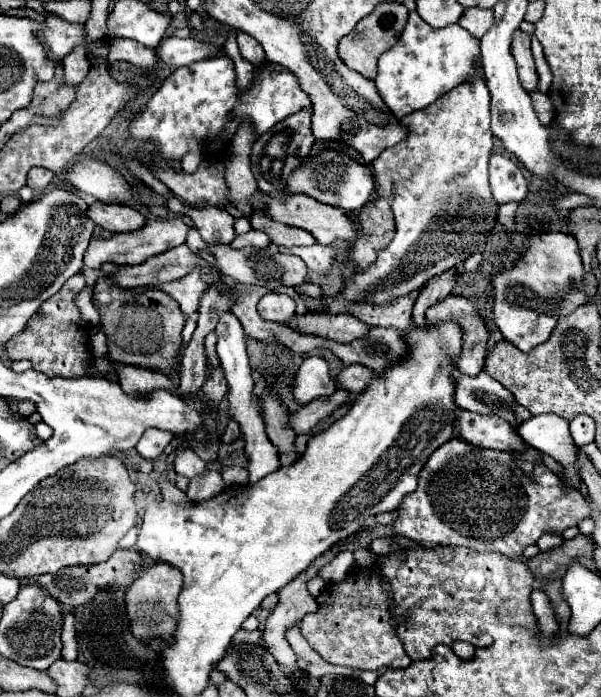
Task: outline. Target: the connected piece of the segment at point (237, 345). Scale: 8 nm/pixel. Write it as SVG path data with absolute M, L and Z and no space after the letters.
M222 313L220 321L214 329L218 343L218 357L220 365L224 369L226 381L228 381L228 401L230 401L230 415L232 419L240 425L240 431L244 435L244 451L248 455L248 471L250 471L250 483L256 483L264 475L276 471L280 467L278 461L278 449L270 443L266 431L264 431L264 421L260 417L260 407L258 407L258 397L254 395L254 379L252 379L252 369L248 363L248 353L246 353L246 341L244 341L244 329L238 321L236 315L232 313Z

